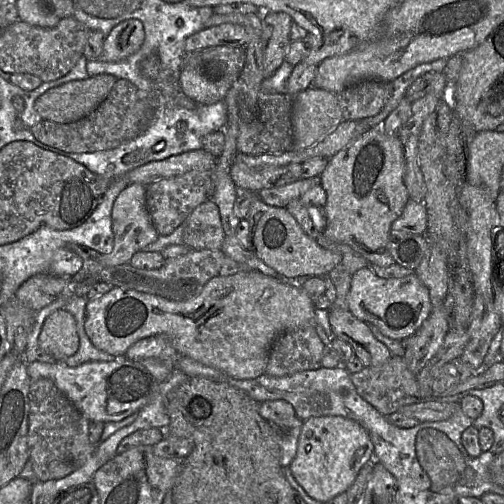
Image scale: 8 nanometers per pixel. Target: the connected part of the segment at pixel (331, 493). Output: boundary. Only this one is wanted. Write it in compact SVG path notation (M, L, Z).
M319 416L303 421L297 452L289 467L309 496L328 502L345 493L360 470L373 459L374 445L360 424L342 416Z

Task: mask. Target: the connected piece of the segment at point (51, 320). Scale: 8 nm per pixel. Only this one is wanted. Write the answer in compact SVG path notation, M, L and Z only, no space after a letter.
M64 309L51 313L42 324L38 343L41 350L57 361L75 354L79 337L73 315Z

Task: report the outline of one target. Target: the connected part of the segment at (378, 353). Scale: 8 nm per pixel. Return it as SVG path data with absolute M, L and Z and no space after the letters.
M329 309L328 320L332 335L348 342L364 367L380 366L392 357L387 346L372 334L368 324L349 310Z

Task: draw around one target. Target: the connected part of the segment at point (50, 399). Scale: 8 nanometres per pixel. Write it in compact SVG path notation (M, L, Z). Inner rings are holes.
M48 378L30 379L28 398L27 442L35 481L64 478L82 467L95 452L97 445L89 441L90 421Z

